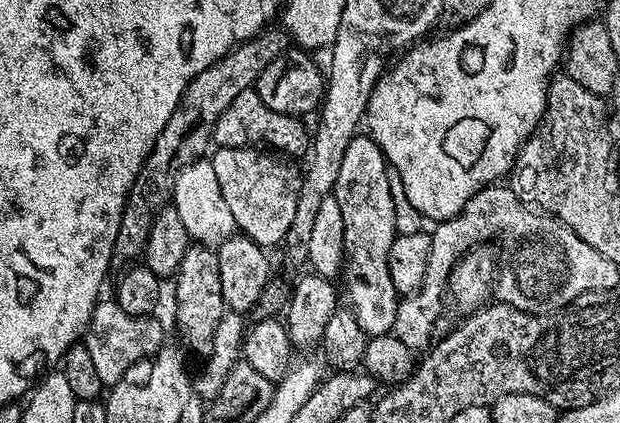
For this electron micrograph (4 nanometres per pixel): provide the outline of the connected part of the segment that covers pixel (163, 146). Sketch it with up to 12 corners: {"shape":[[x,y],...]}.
{"shape":[[267,27],[186,84],[116,230],[115,265],[145,253],[180,170],[216,118],[291,44]]}

